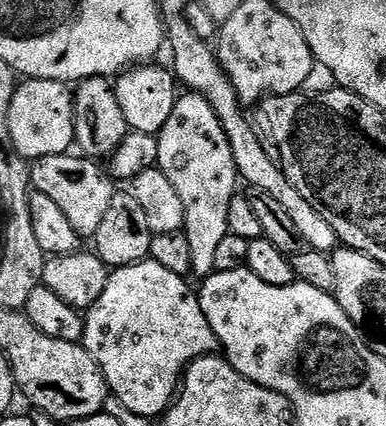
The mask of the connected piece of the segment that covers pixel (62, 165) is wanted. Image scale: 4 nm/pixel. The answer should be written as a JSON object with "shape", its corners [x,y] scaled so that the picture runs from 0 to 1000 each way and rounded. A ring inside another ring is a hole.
{"shape":[[[171,357],[93,373],[75,394],[83,444],[124,460],[163,495],[163,507],[174,507],[184,535],[194,535],[194,545],[215,563],[238,561],[246,535],[256,535],[298,453],[295,420],[264,392],[262,401],[251,390],[259,387],[228,366]]]}

